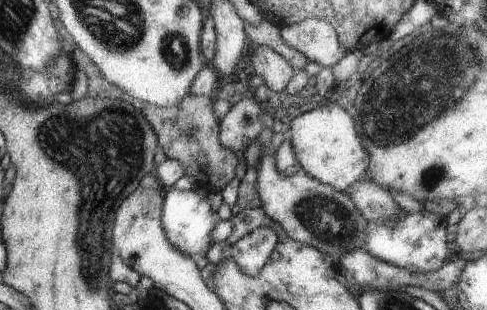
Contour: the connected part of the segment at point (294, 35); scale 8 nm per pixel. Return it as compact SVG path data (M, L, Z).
M307 18L282 26L279 38L293 49L303 53L308 61L331 68L344 55L337 32L327 20Z

